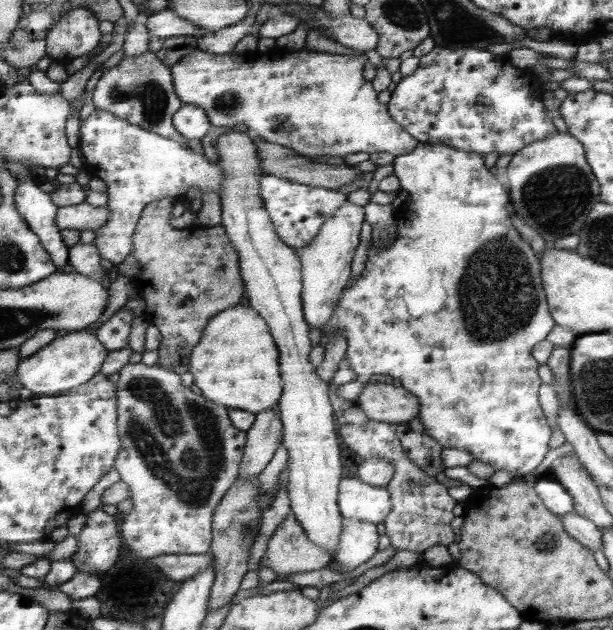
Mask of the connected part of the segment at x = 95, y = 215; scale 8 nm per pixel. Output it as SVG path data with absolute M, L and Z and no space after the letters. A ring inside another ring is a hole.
M84 201L78 205L60 208L57 213L56 225L60 229L93 231L98 235L110 214L111 211L106 206L96 207Z

